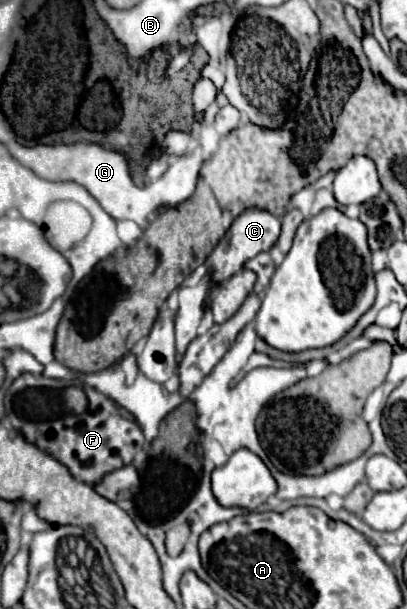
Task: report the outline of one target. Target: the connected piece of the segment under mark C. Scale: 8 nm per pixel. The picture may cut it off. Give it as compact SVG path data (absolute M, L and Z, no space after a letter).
M246 208L228 228L228 232L224 234L224 238L218 242L218 246L212 250L210 254L210 264L208 268L212 270L212 278L214 282L222 282L226 278L230 278L232 274L236 274L240 268L244 268L246 260L254 258L260 252L270 250L280 236L280 218L270 214L268 210L260 210L260 208Z

